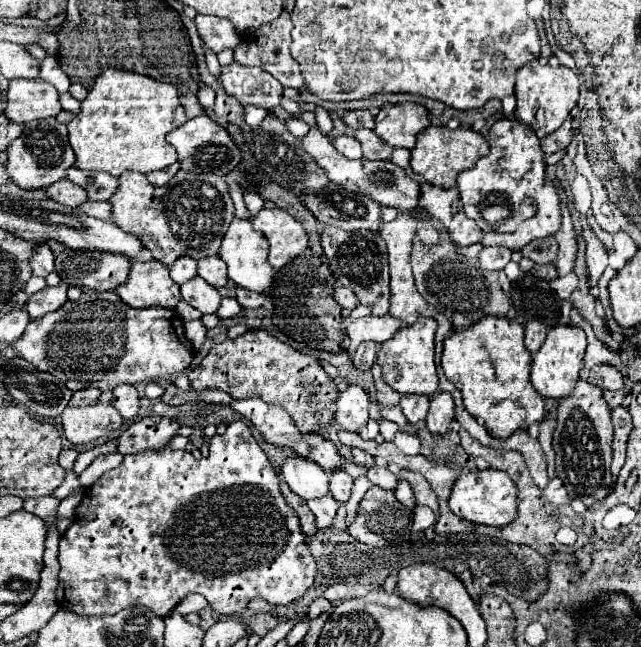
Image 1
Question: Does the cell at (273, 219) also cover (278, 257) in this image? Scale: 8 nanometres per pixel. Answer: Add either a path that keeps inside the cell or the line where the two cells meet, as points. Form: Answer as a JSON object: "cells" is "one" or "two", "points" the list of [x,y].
{"cells":"one","points":[[282,239]]}

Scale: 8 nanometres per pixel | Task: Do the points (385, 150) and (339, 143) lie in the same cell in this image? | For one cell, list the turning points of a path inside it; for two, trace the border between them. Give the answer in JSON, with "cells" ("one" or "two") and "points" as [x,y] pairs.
{"cells":"two","points":[[350,135],[354,136],[359,141],[359,144],[361,144],[363,157]]}

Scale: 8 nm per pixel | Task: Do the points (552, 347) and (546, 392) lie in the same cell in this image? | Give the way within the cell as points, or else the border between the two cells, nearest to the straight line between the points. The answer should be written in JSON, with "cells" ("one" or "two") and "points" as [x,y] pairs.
{"cells":"one","points":[[542,388]]}

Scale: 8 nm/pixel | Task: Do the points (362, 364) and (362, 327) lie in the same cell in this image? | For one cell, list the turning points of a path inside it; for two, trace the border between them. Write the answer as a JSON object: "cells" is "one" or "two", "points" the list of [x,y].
{"cells":"two","points":[[351,352],[354,352],[363,342],[373,341],[376,342],[379,346]]}

